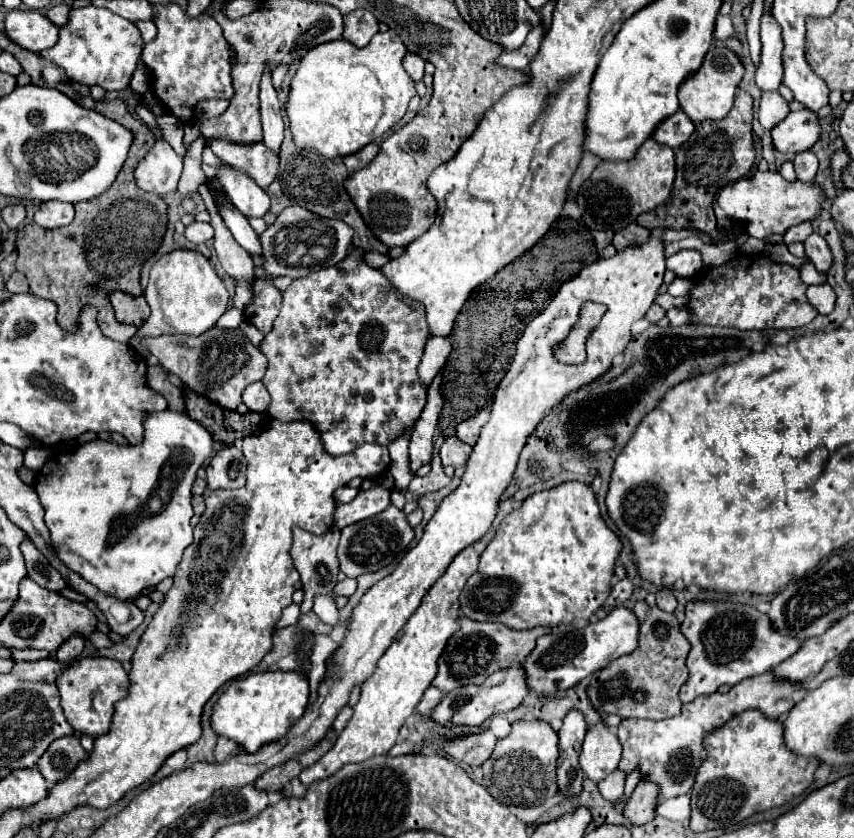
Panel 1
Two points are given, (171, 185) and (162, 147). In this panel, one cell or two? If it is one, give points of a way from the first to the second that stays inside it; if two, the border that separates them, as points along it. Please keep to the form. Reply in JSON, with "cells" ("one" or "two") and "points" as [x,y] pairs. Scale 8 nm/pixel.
{"cells":"one","points":[[172,176]]}

